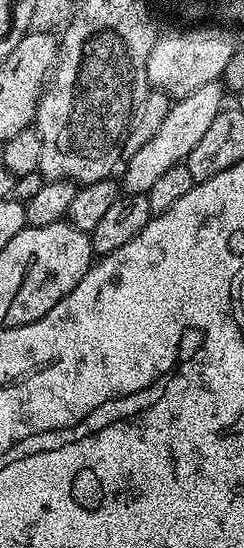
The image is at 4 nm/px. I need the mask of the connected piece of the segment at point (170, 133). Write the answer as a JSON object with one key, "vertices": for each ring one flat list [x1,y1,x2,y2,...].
{"vertices":[[214,80,201,86,201,90,193,90,193,94,174,101,169,114,165,114,165,122,161,122,161,130,157,130,157,134,153,134,153,138,149,138,149,142,145,142,141,150,137,150,137,154,126,157,122,165,122,187,131,194,146,194,156,184,157,178,165,174,165,170,184,163,189,150,197,146,197,142,209,131,213,118,217,118,217,114,223,111,223,96,225,97,224,85,219,80]]}

